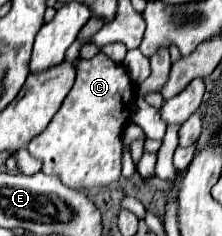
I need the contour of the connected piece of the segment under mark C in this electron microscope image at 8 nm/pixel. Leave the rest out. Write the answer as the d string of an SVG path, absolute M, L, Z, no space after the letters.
M103 53L95 55L93 59L77 59L77 79L71 87L69 95L65 97L61 109L55 113L47 129L37 135L29 145L29 153L43 161L43 173L45 175L57 175L67 187L97 187L107 183L117 183L121 175L121 135L125 129L125 123L129 119L129 107L131 107L131 81L125 73L125 69L117 63L111 63Z

